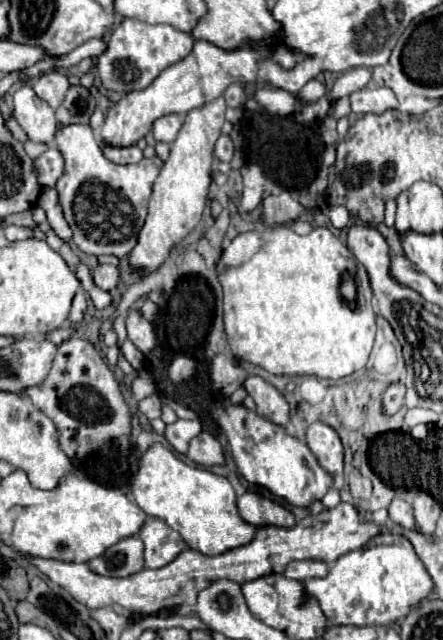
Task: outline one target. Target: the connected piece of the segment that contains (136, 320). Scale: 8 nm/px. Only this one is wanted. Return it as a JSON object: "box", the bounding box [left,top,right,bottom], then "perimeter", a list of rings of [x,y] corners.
{"box":[126,310,156,354],"perimeter":[[[130,310],[126,318],[126,328],[128,328],[128,338],[134,342],[134,346],[142,354],[150,354],[152,348],[156,346],[156,334],[152,324],[136,310]]]}

